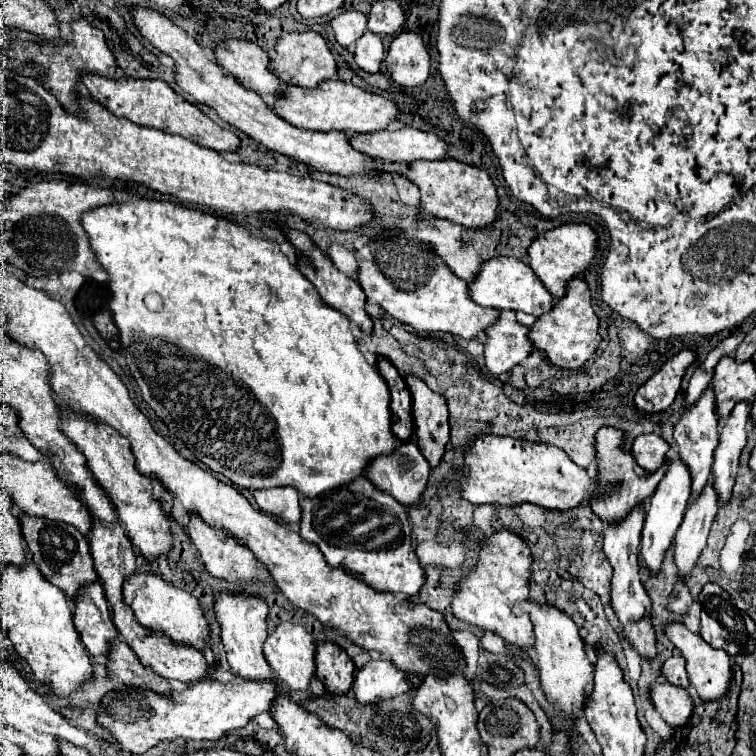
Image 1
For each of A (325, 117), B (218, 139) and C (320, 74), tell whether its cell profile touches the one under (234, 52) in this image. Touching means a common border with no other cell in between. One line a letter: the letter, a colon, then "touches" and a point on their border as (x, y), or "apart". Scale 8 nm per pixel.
A: touches (278, 94)
B: apart
C: touches (273, 72)

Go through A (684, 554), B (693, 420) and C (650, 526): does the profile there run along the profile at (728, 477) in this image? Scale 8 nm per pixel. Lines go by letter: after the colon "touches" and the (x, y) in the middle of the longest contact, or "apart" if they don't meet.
A: touches (715, 491)
B: touches (714, 449)
C: apart

